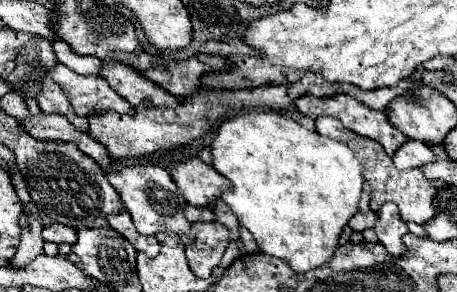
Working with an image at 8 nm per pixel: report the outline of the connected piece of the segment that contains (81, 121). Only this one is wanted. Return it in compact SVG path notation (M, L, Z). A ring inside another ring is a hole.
M48 76L44 78L42 82L42 90L40 90L40 96L38 96L38 104L42 108L42 112L46 114L62 114L66 116L80 132L88 132L88 120L86 118L80 118L76 116L74 108L68 104L62 88Z

